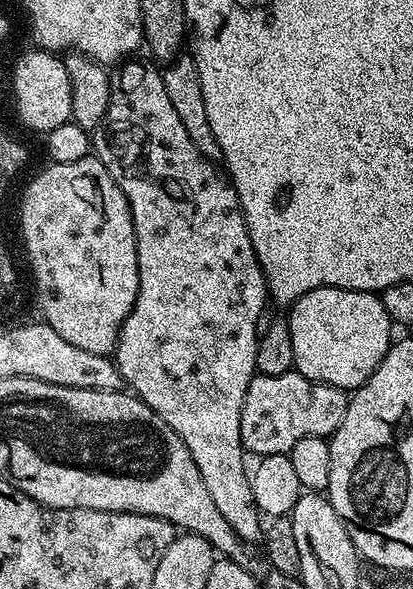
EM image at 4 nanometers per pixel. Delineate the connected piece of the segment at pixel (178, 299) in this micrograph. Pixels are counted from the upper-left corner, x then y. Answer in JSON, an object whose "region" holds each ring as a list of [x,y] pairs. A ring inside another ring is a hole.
{"region":[[[138,59],[127,60],[117,70],[119,73],[118,77],[116,73],[112,81],[108,111],[92,133],[93,156],[97,157],[100,163],[104,163],[108,175],[112,175],[112,179],[118,184],[120,191],[124,191],[130,204],[136,235],[136,259],[140,271],[138,298],[128,319],[122,324],[122,330],[118,332],[118,344],[114,346],[112,360],[117,365],[123,382],[129,386],[134,396],[140,398],[148,407],[152,407],[152,411],[156,411],[156,415],[160,415],[160,419],[164,419],[164,423],[168,423],[168,427],[172,427],[172,431],[176,431],[176,435],[184,439],[184,447],[188,447],[188,451],[192,451],[192,459],[196,459],[196,468],[200,470],[200,479],[204,479],[204,487],[208,487],[216,508],[220,510],[220,515],[224,515],[224,520],[230,524],[232,531],[236,531],[238,538],[247,543],[261,542],[264,537],[264,521],[256,507],[256,499],[252,495],[248,465],[246,469],[246,461],[242,458],[244,456],[242,408],[250,381],[256,376],[256,351],[260,336],[258,320],[262,317],[262,308],[268,305],[266,277],[262,273],[258,256],[252,247],[252,239],[248,235],[242,210],[238,208],[238,192],[224,176],[223,170],[215,162],[207,159],[196,147],[196,143],[192,143],[192,139],[188,139],[188,131],[184,131],[184,123],[180,123],[180,115],[176,115],[176,107],[172,107],[171,101],[168,100],[168,91],[164,91],[164,79],[159,66],[154,63],[145,65],[142,61],[134,60]]]}

